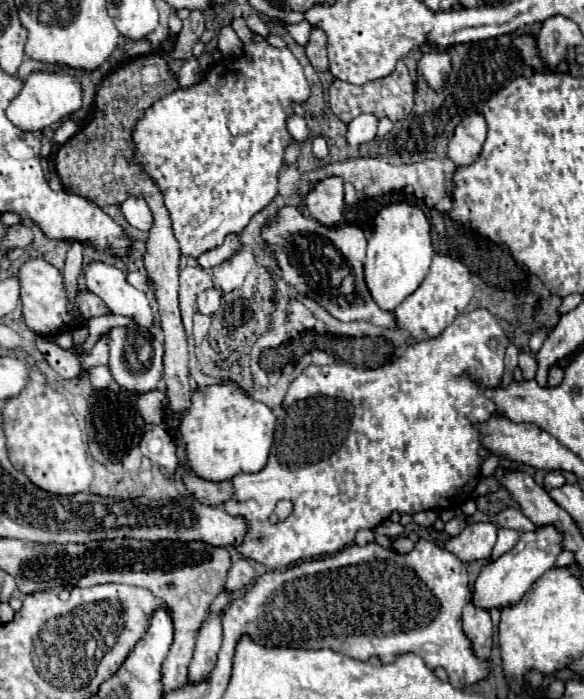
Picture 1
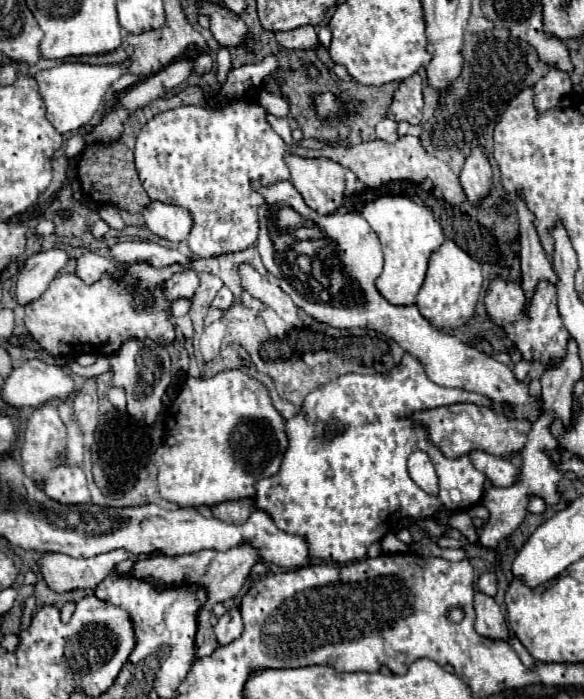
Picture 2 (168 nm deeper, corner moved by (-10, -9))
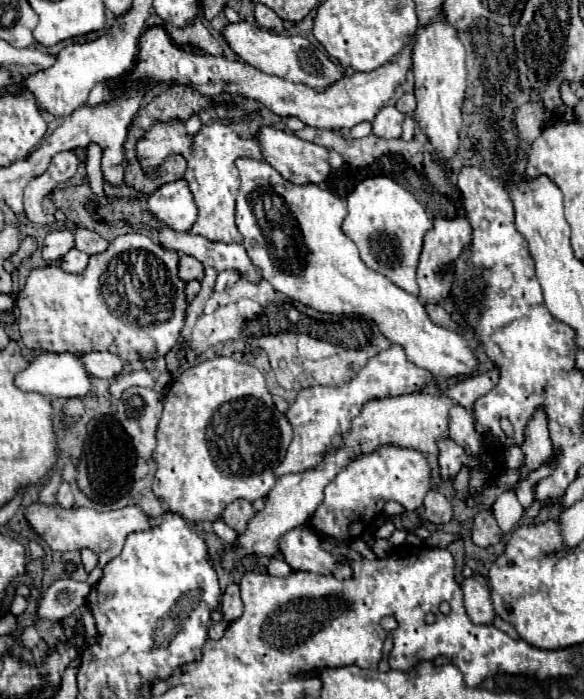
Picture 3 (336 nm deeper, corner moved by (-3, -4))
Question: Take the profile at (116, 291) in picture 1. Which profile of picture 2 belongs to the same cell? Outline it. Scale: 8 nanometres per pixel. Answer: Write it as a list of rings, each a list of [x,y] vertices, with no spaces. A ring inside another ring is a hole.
[[[85,251],[79,259],[77,259],[77,277],[81,277],[87,285],[99,281],[105,273],[113,273],[115,277],[119,277],[123,271],[117,267],[115,261],[107,259],[107,257],[101,257],[97,253],[91,253],[91,251]]]

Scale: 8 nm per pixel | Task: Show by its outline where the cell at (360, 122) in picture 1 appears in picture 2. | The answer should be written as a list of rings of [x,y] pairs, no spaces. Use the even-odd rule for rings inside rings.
[[[385,117],[377,123],[377,139],[383,139],[387,143],[395,143],[399,139],[397,135],[397,121]]]

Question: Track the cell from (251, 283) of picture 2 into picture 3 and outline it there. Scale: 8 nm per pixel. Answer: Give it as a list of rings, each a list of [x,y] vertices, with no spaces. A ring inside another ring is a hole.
[[[170,228],[160,230],[158,240],[164,248],[170,248],[170,250],[176,250],[182,254],[190,254],[196,260],[200,260],[202,264],[216,268],[218,272],[236,270],[248,282],[252,282],[252,284],[260,282],[260,274],[258,274],[256,266],[252,264],[252,260],[248,258],[246,248],[242,244],[210,242],[206,238],[200,238],[200,236],[194,236],[188,232],[180,234]]]

